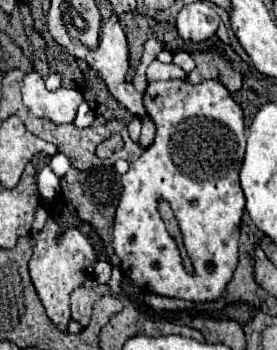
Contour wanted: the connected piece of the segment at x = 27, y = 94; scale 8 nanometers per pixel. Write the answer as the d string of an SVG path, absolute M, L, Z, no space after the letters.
M32 70L24 76L22 100L32 114L50 118L54 124L68 124L74 120L76 110L84 98L82 92L76 88L48 92L44 88L42 76Z

